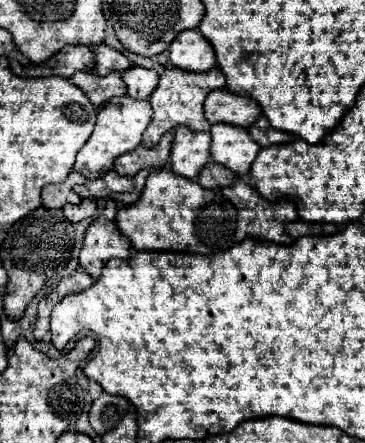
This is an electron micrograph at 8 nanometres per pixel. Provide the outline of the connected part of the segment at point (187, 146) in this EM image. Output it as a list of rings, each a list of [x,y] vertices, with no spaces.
[[[178,128],[174,132],[170,158],[174,174],[196,180],[202,166],[210,160],[210,134],[192,132],[190,128]]]

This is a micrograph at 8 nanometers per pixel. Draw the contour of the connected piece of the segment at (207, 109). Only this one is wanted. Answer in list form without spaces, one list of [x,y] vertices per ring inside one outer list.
[[[216,90],[210,92],[204,102],[204,114],[210,124],[232,124],[240,128],[252,126],[258,116],[262,114],[262,108],[256,104],[256,100],[250,100],[246,96],[232,96],[232,92]]]

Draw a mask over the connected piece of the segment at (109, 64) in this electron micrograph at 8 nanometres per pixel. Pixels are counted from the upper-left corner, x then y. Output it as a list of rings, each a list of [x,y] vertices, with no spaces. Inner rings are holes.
[[[100,44],[94,48],[94,56],[96,56],[96,68],[94,72],[98,76],[108,76],[110,72],[122,72],[122,70],[128,70],[132,68],[132,62],[118,50],[106,46],[106,44]]]

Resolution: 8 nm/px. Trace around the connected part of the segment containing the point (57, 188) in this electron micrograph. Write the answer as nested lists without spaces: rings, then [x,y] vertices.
[[[48,184],[42,190],[42,204],[46,208],[62,208],[64,204],[78,204],[82,198],[70,188],[70,184]]]

